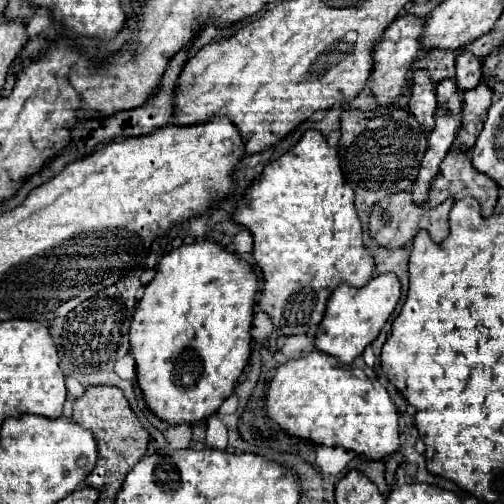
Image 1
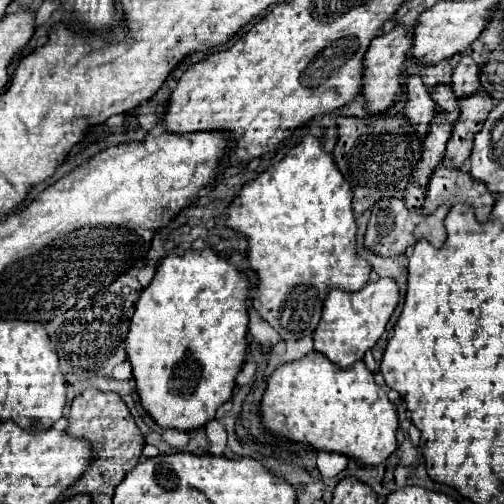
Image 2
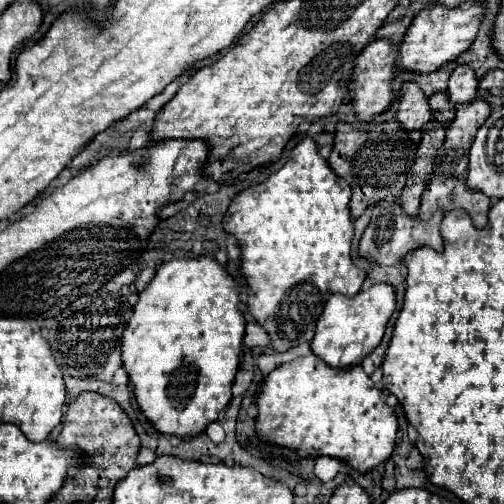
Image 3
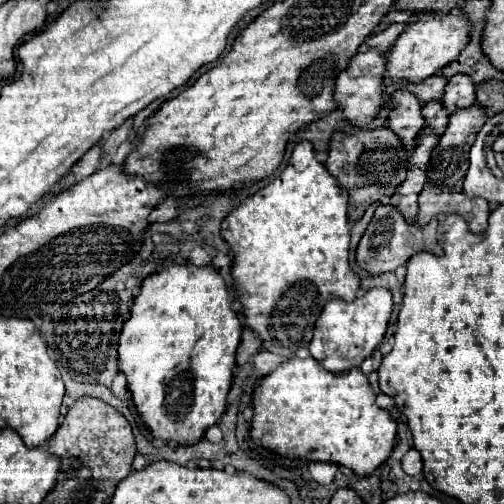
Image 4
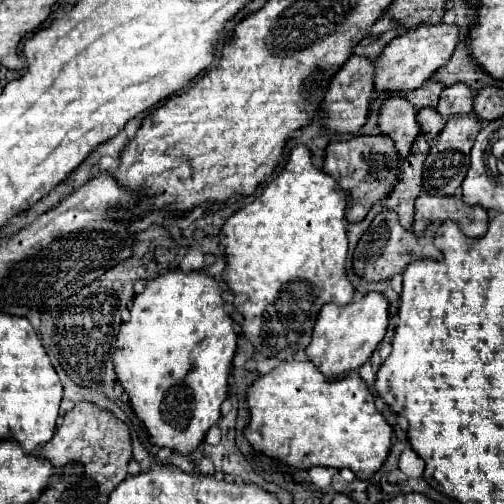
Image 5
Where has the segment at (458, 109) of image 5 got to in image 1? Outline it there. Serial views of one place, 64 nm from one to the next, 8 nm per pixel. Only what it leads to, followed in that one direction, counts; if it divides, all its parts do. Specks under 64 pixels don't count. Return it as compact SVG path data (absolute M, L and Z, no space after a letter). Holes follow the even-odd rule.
M462 52L456 60L456 86L460 92L472 90L482 80L482 62L472 52Z

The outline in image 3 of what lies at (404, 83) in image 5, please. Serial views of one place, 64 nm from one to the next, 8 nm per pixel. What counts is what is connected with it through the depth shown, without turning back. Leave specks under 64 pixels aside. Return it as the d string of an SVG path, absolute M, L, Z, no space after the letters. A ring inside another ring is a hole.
M468 4L468 6L452 8L452 10L448 10L446 6L424 8L414 18L404 40L400 42L400 64L396 64L398 70L430 74L430 72L442 68L446 62L456 60L476 38L482 14L484 14L482 4Z

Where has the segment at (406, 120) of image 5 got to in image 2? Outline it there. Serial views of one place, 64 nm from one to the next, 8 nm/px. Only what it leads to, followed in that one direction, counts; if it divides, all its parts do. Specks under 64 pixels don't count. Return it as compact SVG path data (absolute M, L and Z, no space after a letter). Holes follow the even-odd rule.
M408 76L406 78L406 92L408 100L404 106L404 116L410 120L410 124L428 124L434 118L436 104L430 98L428 88L422 84L420 76Z

